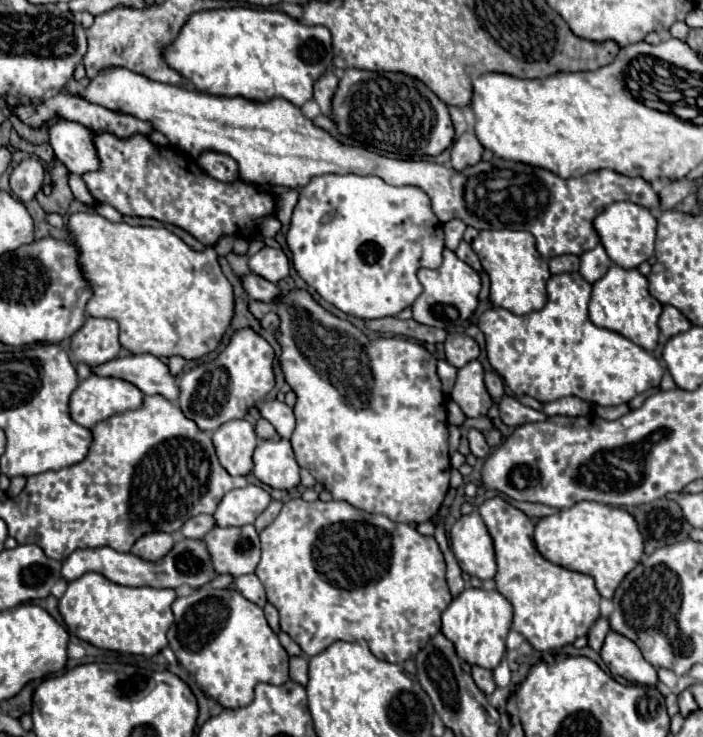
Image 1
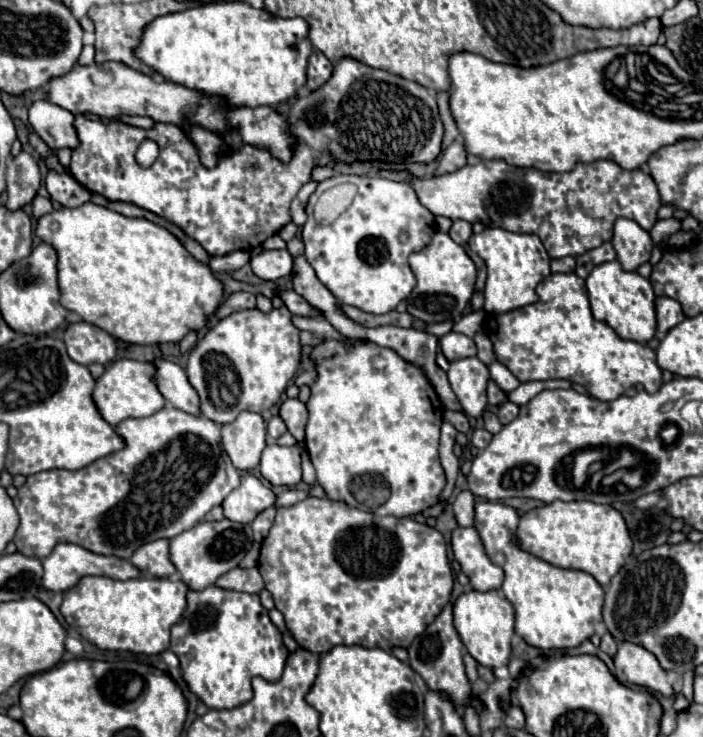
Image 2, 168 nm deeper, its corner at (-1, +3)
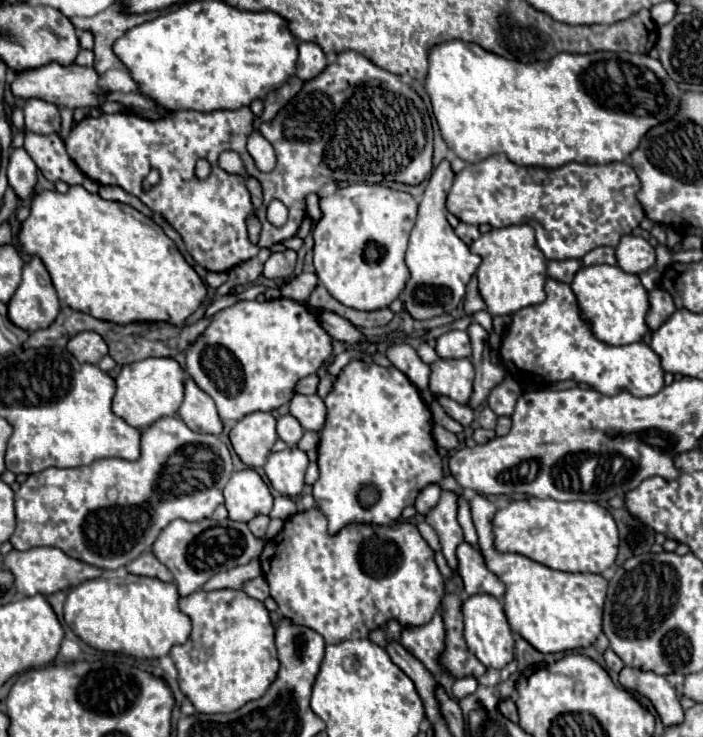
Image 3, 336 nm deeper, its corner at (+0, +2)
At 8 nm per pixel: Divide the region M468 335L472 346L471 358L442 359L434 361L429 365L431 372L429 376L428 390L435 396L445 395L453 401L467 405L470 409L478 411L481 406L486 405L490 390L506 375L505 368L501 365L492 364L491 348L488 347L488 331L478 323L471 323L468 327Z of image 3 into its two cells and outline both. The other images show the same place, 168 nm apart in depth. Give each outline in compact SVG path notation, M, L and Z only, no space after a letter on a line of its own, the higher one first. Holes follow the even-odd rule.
M471 323L468 327L468 335L472 346L471 362L475 371L473 391L467 406L478 411L486 405L490 390L506 375L505 368L501 365L492 364L491 348L488 347L488 331L478 323Z
M471 358L442 359L429 365L428 390L435 396L445 395L453 401L467 405L473 391L475 371Z

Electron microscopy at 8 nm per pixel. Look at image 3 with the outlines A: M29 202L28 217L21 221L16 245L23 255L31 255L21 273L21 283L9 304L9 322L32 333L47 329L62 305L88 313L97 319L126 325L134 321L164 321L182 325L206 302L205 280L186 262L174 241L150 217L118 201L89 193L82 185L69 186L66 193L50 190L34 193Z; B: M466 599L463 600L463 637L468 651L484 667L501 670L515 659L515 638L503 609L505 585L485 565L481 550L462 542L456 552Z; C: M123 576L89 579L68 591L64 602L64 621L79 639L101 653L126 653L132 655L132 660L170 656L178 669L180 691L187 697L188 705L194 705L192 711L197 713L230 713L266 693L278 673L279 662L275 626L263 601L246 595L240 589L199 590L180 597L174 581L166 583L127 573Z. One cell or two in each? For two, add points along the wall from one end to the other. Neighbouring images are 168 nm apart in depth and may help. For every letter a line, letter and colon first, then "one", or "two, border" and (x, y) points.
A: two, border (31, 257), (36, 256), (43, 264), (49, 274), (57, 299), (62, 304)
B: two, border (466, 596), (484, 592), (502, 600)
C: two, border (180, 597), (178, 608), (189, 619), (190, 632), (183, 642), (169, 651), (169, 655)

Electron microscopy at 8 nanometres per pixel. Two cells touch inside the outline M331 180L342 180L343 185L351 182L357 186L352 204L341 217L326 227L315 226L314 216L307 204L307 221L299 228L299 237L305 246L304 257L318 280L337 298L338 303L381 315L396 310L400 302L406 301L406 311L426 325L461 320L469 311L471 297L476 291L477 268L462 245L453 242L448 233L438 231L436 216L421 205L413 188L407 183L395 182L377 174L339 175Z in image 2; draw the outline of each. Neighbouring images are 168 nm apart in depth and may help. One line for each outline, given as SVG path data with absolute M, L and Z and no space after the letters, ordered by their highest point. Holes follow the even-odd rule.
M377 174L339 175L331 180L342 180L343 185L346 185L346 182L355 184L357 194L353 192L352 204L341 217L337 217L335 222L326 227L315 226L314 216L309 212L307 204L307 221L299 228L299 237L305 246L304 257L315 271L318 280L337 298L338 303L376 315L396 310L397 305L406 301L417 284L408 262L409 256L431 244L433 235L438 232L436 216L421 205L415 191L407 183L395 182Z
M438 231L433 235L431 244L420 250L410 254L408 262L411 270L417 279L417 284L409 297L406 298L407 309L406 311L416 318L422 320L426 325L428 324L439 324L439 322L450 322L457 323L461 320L462 316L465 315L470 309L470 300L476 291L475 283L477 279L477 268L475 263L469 255L465 253L462 245L456 244L451 240L448 233Z

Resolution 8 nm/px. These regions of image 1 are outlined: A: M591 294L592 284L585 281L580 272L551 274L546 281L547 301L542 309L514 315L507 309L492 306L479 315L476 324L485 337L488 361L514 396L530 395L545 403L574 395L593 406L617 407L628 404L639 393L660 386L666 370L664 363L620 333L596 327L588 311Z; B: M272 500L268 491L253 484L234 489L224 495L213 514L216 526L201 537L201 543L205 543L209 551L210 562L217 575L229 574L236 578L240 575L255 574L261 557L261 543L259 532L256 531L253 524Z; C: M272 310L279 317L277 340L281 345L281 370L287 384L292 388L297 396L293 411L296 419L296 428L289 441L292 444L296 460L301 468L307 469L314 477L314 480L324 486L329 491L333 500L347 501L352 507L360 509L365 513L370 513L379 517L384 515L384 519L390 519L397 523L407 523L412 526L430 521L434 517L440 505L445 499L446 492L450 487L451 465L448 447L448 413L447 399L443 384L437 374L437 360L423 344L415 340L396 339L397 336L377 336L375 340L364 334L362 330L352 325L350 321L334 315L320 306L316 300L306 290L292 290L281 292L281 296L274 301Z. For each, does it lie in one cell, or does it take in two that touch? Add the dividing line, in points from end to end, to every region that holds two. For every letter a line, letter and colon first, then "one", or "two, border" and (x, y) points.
A: one
B: two, border (252, 524), (247, 523), (239, 526), (216, 525)
C: one

